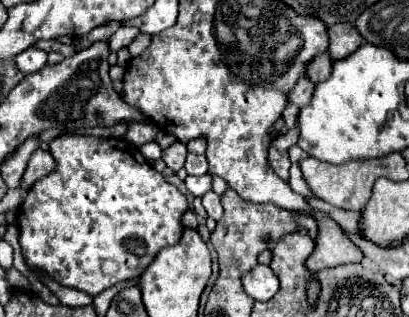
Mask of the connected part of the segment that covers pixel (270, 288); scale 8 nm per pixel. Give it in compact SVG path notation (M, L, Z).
M257 264L253 270L245 272L241 282L243 282L243 290L253 300L269 300L275 296L277 288L279 288L279 280L273 274L273 270L263 264Z

